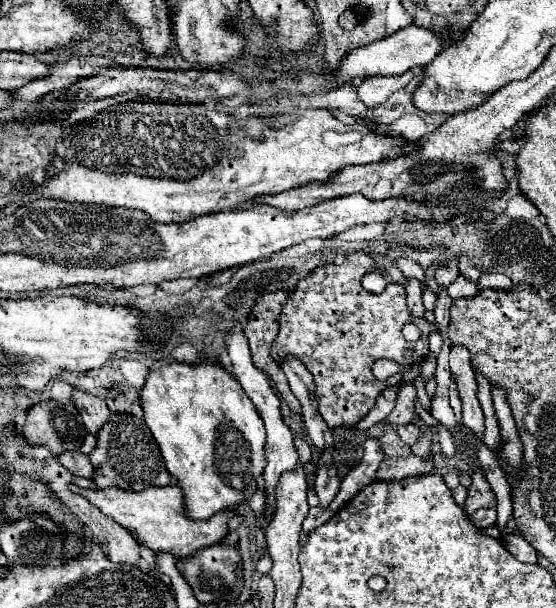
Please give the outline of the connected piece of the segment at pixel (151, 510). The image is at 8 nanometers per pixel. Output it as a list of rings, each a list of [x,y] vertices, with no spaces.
[[[70,484],[70,490],[74,494],[84,496],[90,504],[98,506],[102,514],[110,516],[120,526],[124,526],[130,534],[134,534],[134,538],[142,546],[150,548],[156,554],[168,552],[174,558],[186,558],[200,548],[218,544],[226,536],[228,520],[232,518],[232,512],[224,510],[224,512],[218,512],[216,516],[212,516],[210,520],[190,520],[184,514],[184,498],[182,498],[182,490],[178,486],[164,486],[164,488],[152,486],[152,488],[146,488],[144,492],[128,492],[128,490],[120,490],[120,488],[110,488],[110,490],[86,488],[84,490],[84,488]]]

